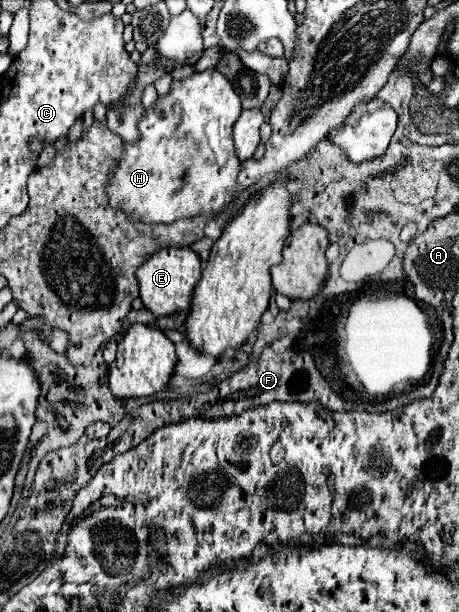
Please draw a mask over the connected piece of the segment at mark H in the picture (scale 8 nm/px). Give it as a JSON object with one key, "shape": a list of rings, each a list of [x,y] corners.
{"shape":[[[215,69],[195,73],[183,81],[173,81],[169,95],[159,97],[159,101],[151,109],[145,109],[139,121],[141,141],[125,143],[121,165],[107,189],[111,207],[123,209],[135,221],[145,223],[171,223],[181,217],[195,217],[213,211],[221,213],[233,201],[233,191],[237,187],[241,163],[233,147],[231,129],[239,115],[241,101],[237,93],[233,91],[231,83]]]}

